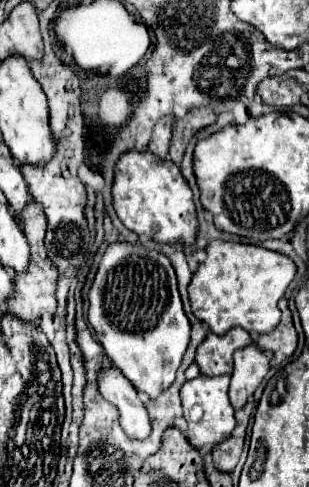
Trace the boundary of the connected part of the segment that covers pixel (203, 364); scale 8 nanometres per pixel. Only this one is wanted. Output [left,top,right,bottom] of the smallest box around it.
[196,328,252,376]

